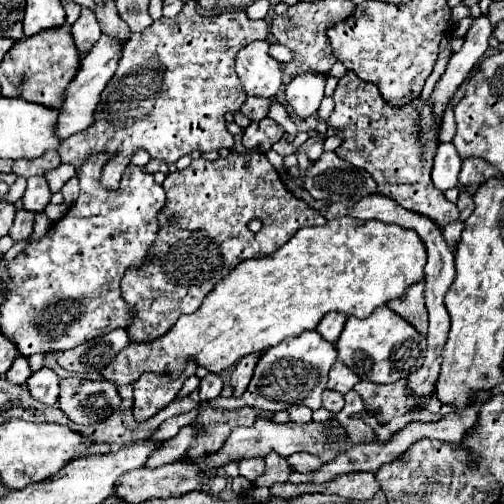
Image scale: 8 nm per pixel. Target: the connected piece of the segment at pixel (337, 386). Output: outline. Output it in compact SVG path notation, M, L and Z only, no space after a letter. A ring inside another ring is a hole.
M335 362L333 368L329 370L327 388L329 390L335 390L339 394L347 394L357 382L359 382L359 376L357 374L353 374L343 362Z

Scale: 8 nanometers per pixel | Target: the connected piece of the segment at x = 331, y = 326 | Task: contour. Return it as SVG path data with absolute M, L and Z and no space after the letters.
M329 312L329 314L321 320L321 324L317 326L317 332L319 332L325 340L329 340L329 342L333 344L333 342L339 338L345 320L347 320L347 314L343 314L343 312Z

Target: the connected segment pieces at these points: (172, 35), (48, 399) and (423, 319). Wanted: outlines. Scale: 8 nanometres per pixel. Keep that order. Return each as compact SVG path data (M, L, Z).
M185 4L183 10L175 18L159 18L149 28L139 34L131 34L129 42L141 44L157 44L155 52L149 54L149 62L143 58L133 60L133 72L127 76L113 76L101 94L101 104L97 106L97 116L91 128L71 136L71 140L61 142L59 156L63 164L81 166L93 152L109 152L113 154L111 162L105 164L103 186L117 190L119 178L125 166L129 164L133 152L137 148L145 148L151 158L163 160L167 164L175 164L181 156L191 152L209 152L233 146L233 136L225 128L225 112L239 112L241 104L247 100L241 80L235 72L235 56L241 48L255 40L265 40L269 34L269 24L265 20L249 20L243 10L225 12L219 16L201 16L197 14L197 4Z
M41 368L39 372L31 374L31 378L27 380L27 388L37 402L55 406L59 396L59 376L51 368Z
M417 282L407 288L407 292L387 304L389 310L399 314L403 320L407 320L415 330L423 336L427 336L427 308L425 308L425 284Z

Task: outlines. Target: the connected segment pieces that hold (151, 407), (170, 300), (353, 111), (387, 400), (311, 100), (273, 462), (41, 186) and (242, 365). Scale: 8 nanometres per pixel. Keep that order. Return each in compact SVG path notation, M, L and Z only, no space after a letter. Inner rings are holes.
M189 364L189 368L177 380L169 380L169 376L153 376L151 372L141 376L141 380L137 380L135 400L133 400L135 422L145 422L151 416L155 416L159 410L169 406L177 398L177 392L181 390L183 382L189 376L193 376L195 370L197 366Z
M231 152L227 158L209 160L193 160L185 170L177 170L167 174L163 188L167 192L167 204L161 210L161 232L157 234L157 244L151 248L151 258L133 272L125 272L123 276L123 296L125 302L135 308L137 316L133 324L127 328L129 338L133 342L149 342L165 334L183 314L195 312L203 298L211 292L211 288L223 280L239 262L247 258L263 258L273 250L283 246L299 228L305 226L323 226L327 220L313 212L303 200L297 200L283 184L279 172L269 164L265 154L261 152ZM169 216L177 216L173 224L169 224ZM251 218L261 218L263 228L255 234L247 228Z
M347 72L339 80L333 98L335 110L329 124L343 128L339 138L345 140L337 154L373 176L377 182L375 194L383 194L399 206L427 216L439 228L459 220L459 208L449 202L443 192L437 192L431 182L433 156L439 146L439 128L433 128L433 112L429 112L427 102L421 104L419 100L413 100L405 108L393 110L391 104L381 100L381 94L373 84L363 82L353 76L353 72Z
M361 380L353 390L361 396L367 412L379 414L379 424L387 424L395 416L409 412L409 404L413 404L413 400L405 396L405 380L397 380L393 384Z
M297 76L287 84L287 104L301 118L309 118L317 112L323 100L327 76Z
M269 454L265 458L265 474L257 478L255 486L273 486L277 480L287 480L291 474L291 468L287 466L287 460L275 454Z
M31 176L27 178L27 190L23 196L23 208L29 212L43 212L51 200L49 186L45 176Z
M253 352L253 354L245 356L245 358L235 366L235 370L233 370L233 374L231 374L231 386L235 388L235 394L233 394L233 396L241 396L241 394L247 390L247 386L249 386L249 382L251 382L251 376L253 376L253 370L255 370L257 360L261 358L261 354L263 354L263 352Z

